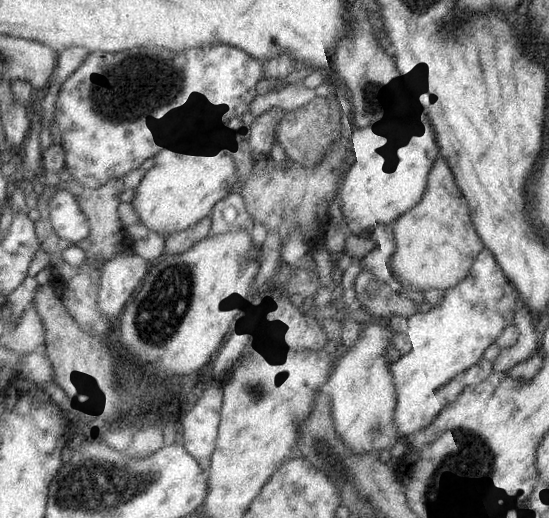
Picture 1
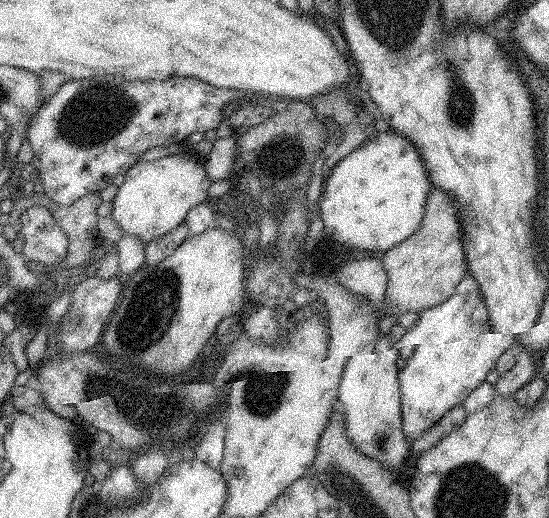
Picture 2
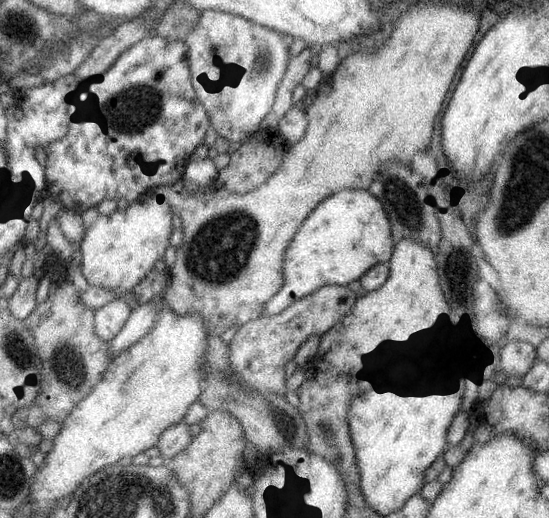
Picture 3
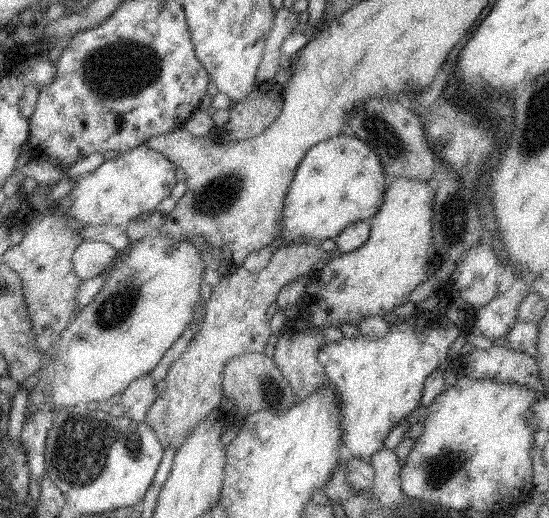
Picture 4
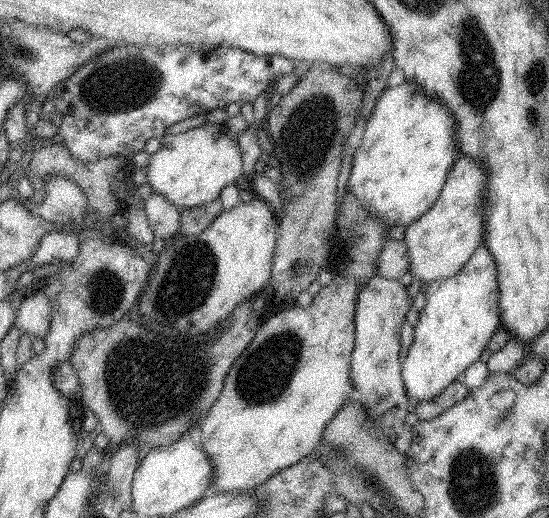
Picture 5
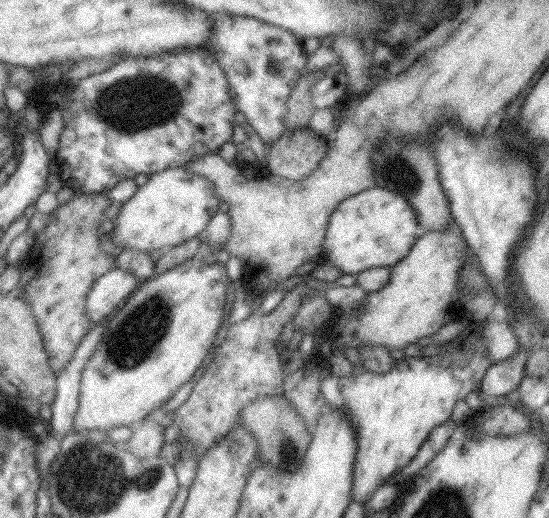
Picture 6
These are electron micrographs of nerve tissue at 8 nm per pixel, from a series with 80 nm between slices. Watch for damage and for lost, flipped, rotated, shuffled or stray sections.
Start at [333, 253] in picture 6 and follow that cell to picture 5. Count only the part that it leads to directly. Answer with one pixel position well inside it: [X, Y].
[408, 146]

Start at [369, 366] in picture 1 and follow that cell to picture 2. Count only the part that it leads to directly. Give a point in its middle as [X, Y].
[368, 395]

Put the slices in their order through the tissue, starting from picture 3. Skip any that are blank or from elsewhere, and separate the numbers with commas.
3, 4, 6, 1, 2, 5

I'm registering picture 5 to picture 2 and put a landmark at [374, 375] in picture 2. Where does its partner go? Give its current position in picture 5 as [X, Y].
[376, 361]

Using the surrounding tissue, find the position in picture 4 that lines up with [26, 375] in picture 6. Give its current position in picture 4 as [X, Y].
[13, 343]

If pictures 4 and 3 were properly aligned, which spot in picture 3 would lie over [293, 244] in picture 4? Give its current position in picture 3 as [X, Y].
[311, 288]

